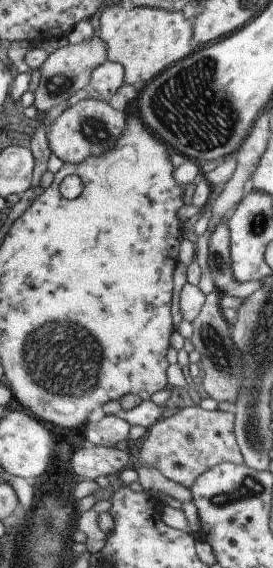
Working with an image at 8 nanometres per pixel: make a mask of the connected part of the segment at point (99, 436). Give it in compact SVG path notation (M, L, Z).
M119 414L106 415L98 422L86 426L86 444L116 447L130 438L132 425Z

